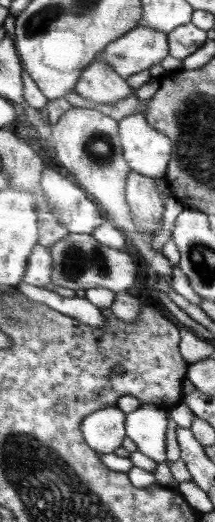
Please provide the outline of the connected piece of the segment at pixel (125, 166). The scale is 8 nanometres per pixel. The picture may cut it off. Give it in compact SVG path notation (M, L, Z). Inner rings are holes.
M74 107L65 111L57 123L51 125L49 139L52 141L51 147L55 147L59 163L75 174L75 179L81 187L105 209L106 219L127 233L148 265L170 285L173 267L171 262L161 251L153 249L151 242L142 239L141 233L136 231L132 221L130 207L125 197L127 179L132 168L123 154L119 122L116 118L109 117L100 110Z

